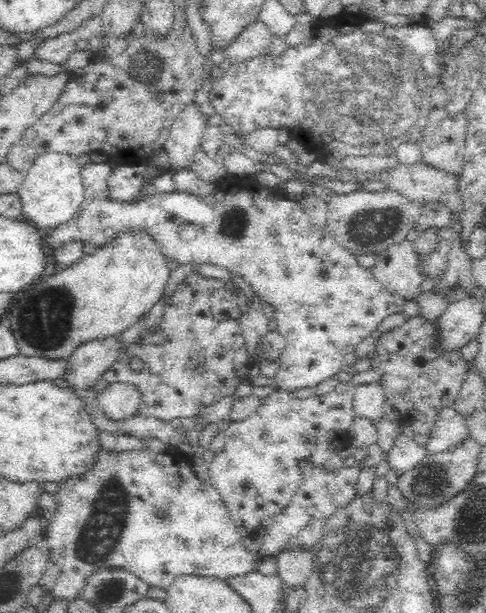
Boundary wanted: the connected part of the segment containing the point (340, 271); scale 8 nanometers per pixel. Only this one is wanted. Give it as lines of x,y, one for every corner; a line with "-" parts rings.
90,162
82,168
83,201
67,222
58,224
43,239
46,251
54,251
70,241
79,241
84,247
101,247
122,230
127,232
144,228
154,234
159,249
166,257
176,260
178,265
210,263
242,277
242,281
246,281
254,290
255,297
274,307
278,326
276,331
284,337
286,343
278,360
280,368
275,374
277,388
298,391
311,389
326,379
344,379
342,367
346,364
346,355
354,354
357,345
370,337
384,319
392,313
401,312
404,307
405,299
388,291
371,268
360,266
357,255
334,240
328,225
314,225
299,200
281,197
280,189
270,191
260,185
260,191
252,191
246,189
248,183
244,179
240,183
224,177
215,183
215,188
206,196
176,190
172,193
159,193
155,200
141,196
134,202
116,201
109,197
106,187
106,180
114,168
112,163
106,162

